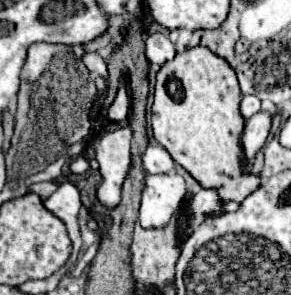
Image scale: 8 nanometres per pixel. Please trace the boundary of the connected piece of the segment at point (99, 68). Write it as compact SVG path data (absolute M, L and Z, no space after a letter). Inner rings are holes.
M88 53L88 55L84 55L84 65L92 71L92 73L96 73L96 75L100 75L100 77L108 77L108 67L106 67L106 61L98 55L98 53Z

